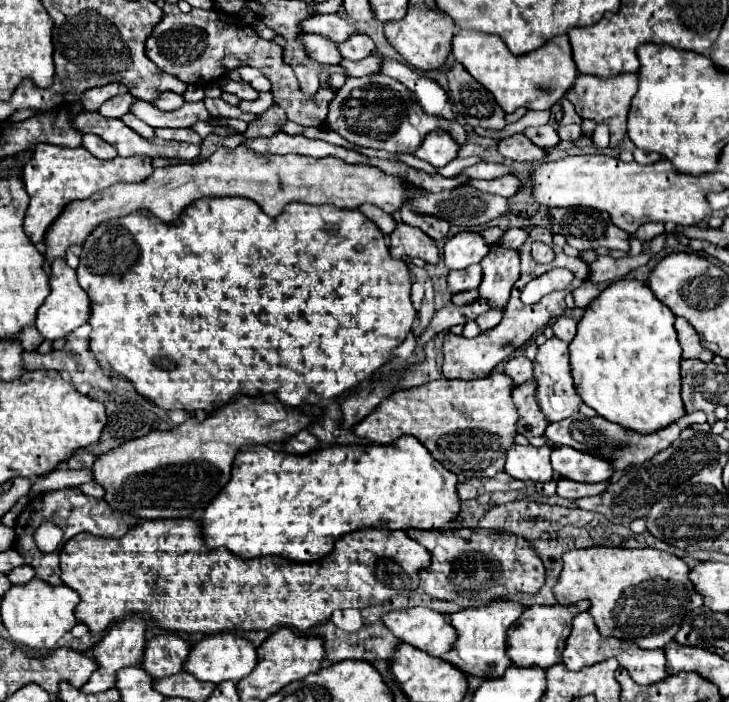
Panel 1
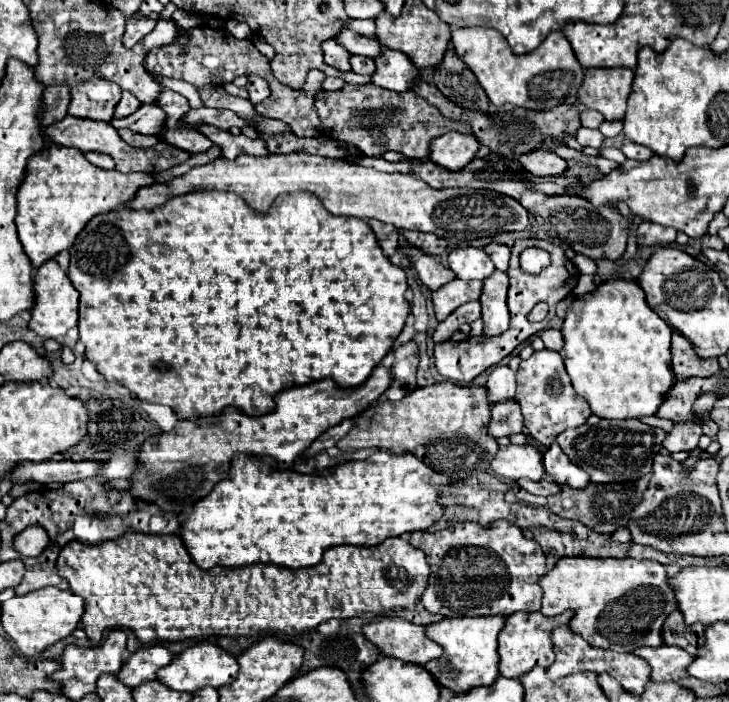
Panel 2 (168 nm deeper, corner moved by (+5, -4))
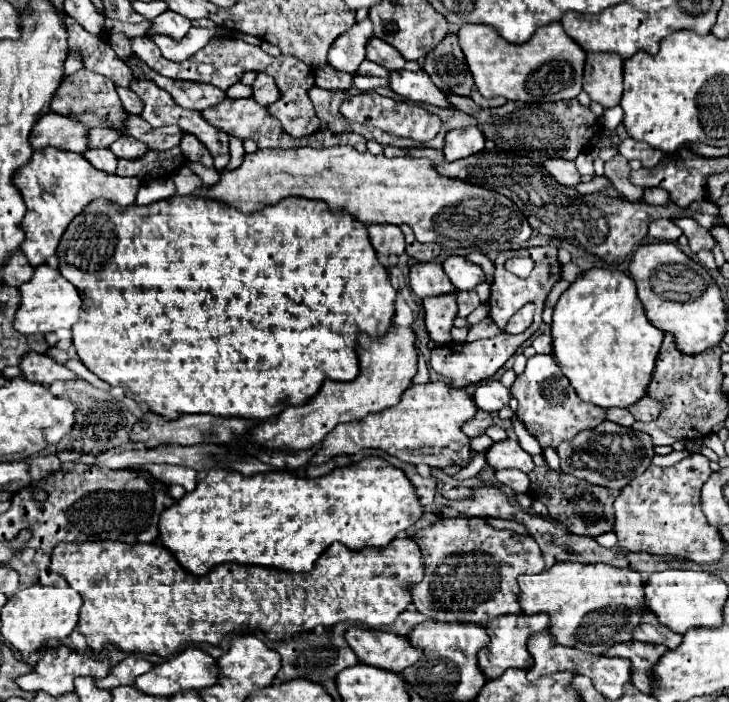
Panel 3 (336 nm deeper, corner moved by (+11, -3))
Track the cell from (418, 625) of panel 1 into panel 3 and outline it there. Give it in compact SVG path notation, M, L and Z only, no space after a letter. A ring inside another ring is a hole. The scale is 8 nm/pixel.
M355 625L347 629L345 639L349 641L361 663L395 673L401 673L405 667L415 665L421 657L421 649L413 647L407 637L389 631L375 631Z

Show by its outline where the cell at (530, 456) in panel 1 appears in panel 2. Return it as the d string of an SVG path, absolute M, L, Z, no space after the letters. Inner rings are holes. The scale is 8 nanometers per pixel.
M509 444L497 450L491 470L507 480L517 480L517 478L529 478L529 480L541 480L545 470L541 462L541 452L531 446L531 444Z

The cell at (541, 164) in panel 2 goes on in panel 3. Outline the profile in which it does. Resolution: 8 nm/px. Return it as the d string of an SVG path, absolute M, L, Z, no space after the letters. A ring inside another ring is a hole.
M549 159L543 163L543 167L547 169L547 173L553 175L553 179L561 185L577 185L579 183L579 171L575 167L573 161L565 161L565 159Z

